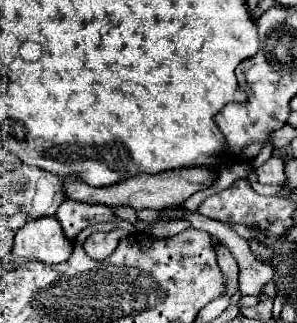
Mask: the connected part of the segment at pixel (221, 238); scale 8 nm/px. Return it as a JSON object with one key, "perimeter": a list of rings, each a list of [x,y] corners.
{"perimeter":[[[186,212],[186,220],[192,224],[192,228],[200,228],[210,236],[216,236],[218,242],[232,252],[234,260],[240,266],[240,292],[244,296],[260,296],[262,286],[274,278],[274,268],[270,264],[258,262],[250,250],[250,244],[240,238],[230,226],[212,218],[202,218],[197,212]]]}

